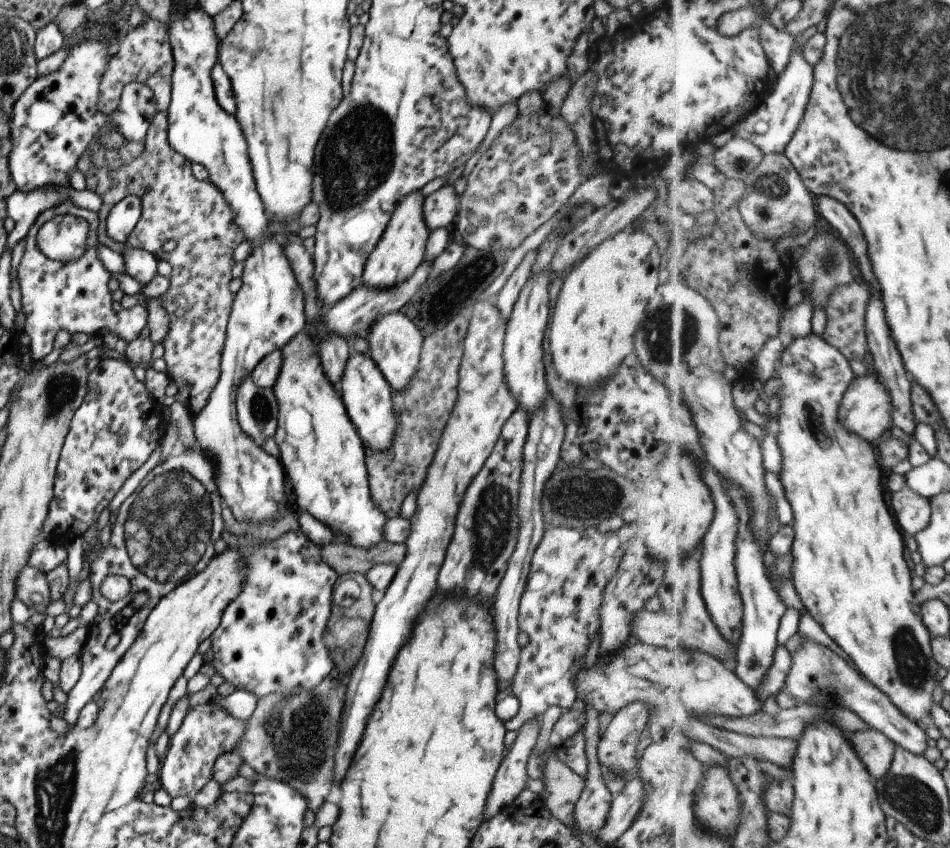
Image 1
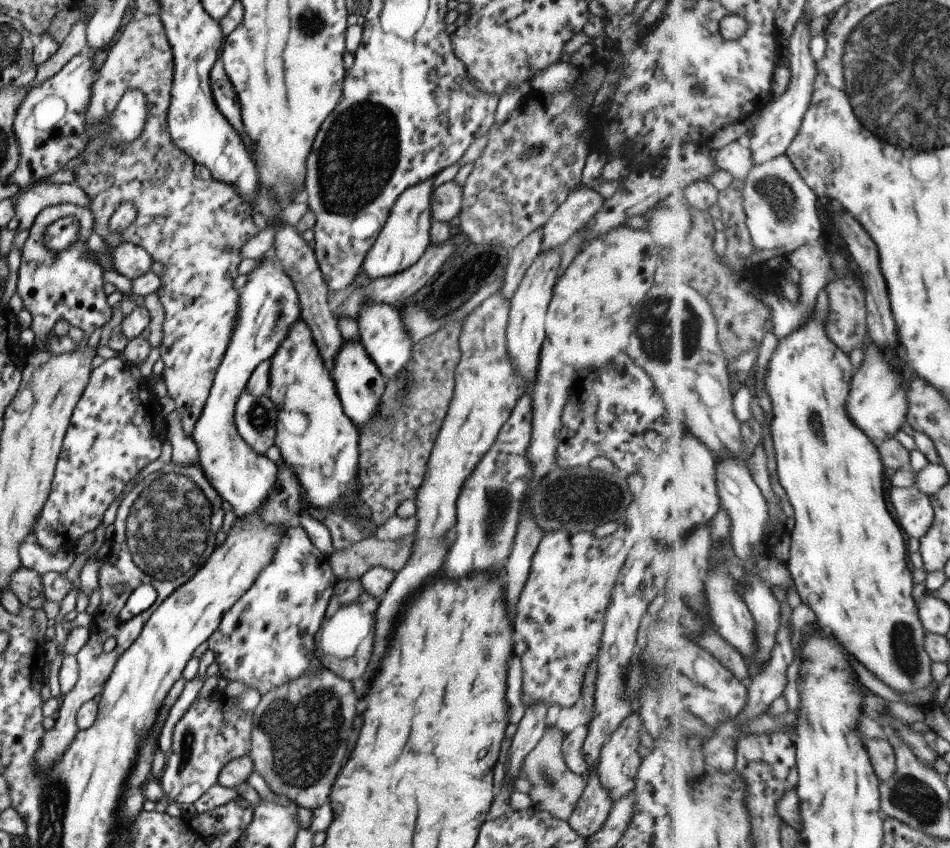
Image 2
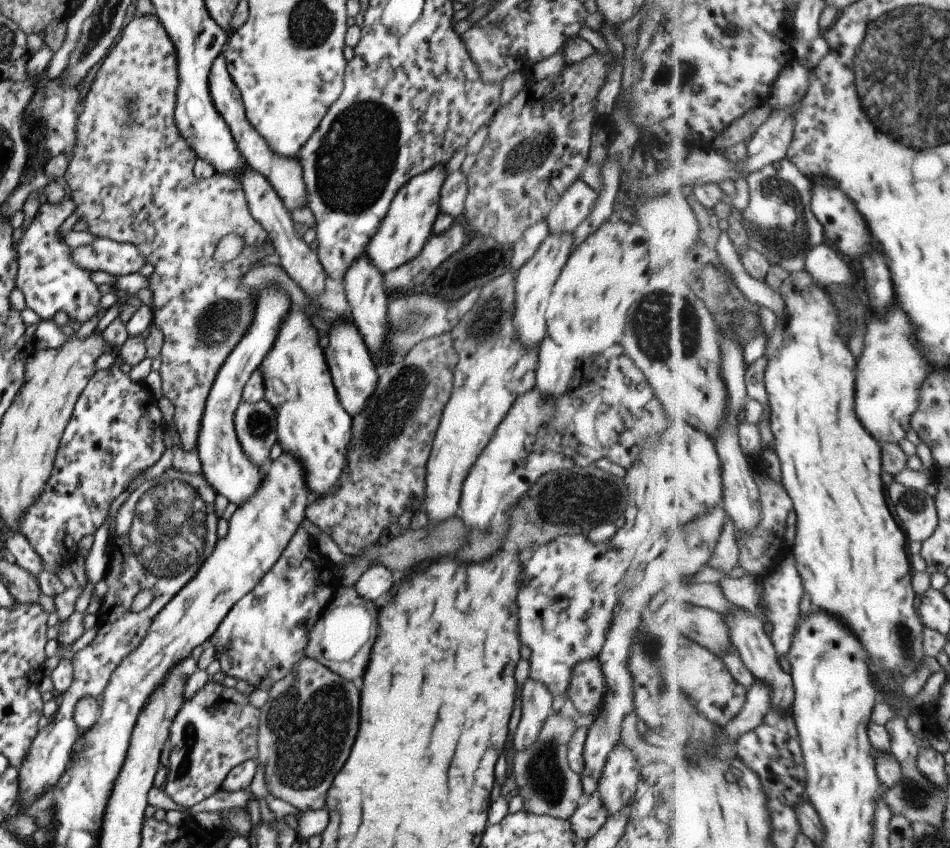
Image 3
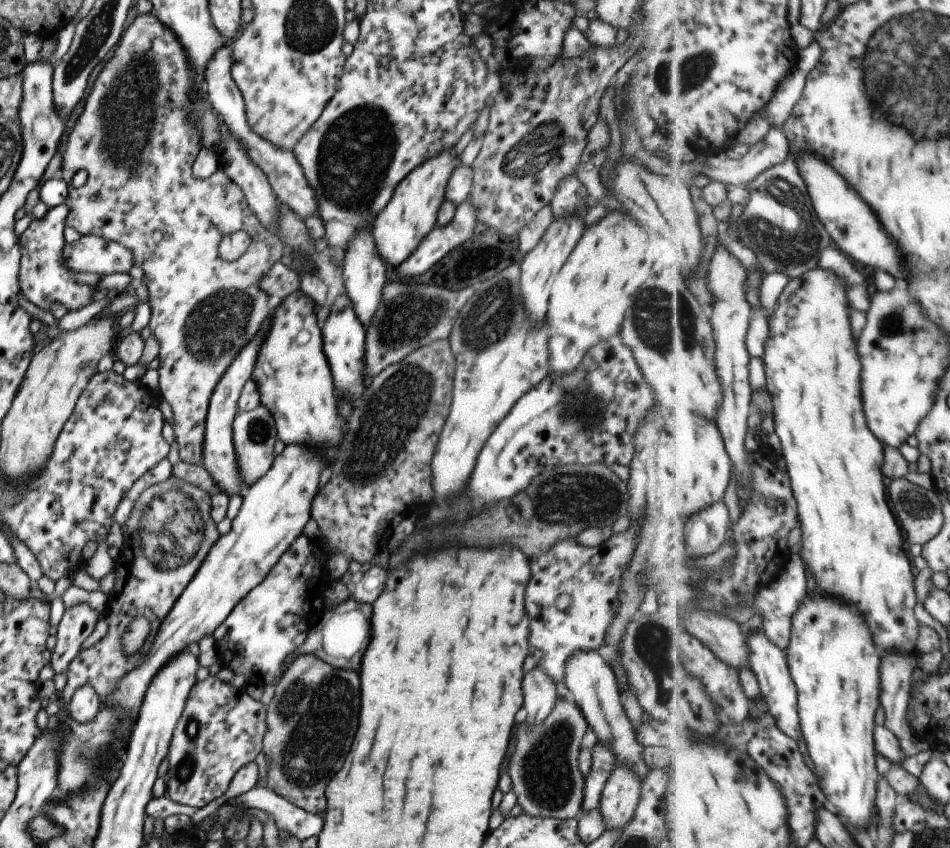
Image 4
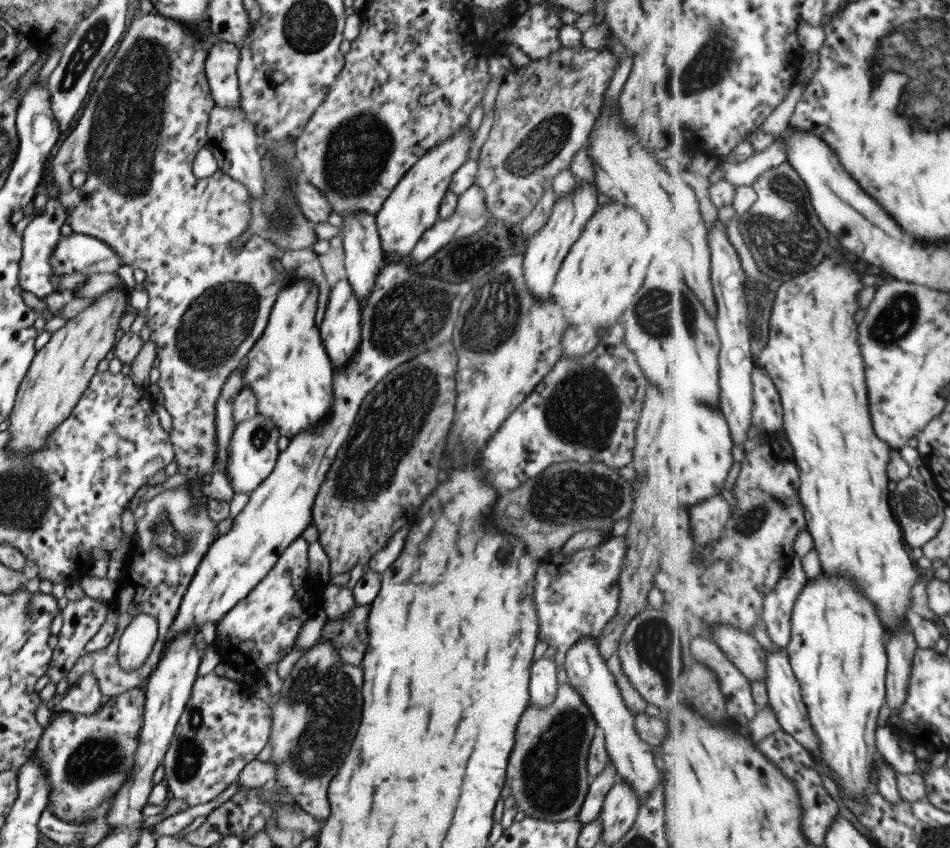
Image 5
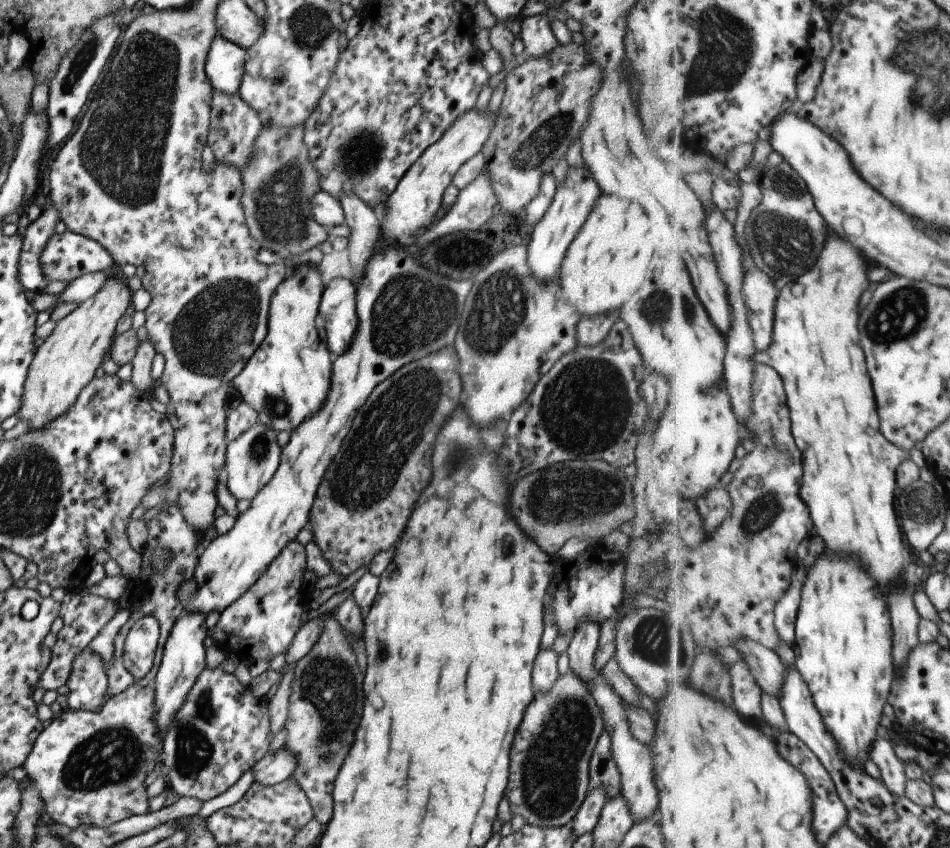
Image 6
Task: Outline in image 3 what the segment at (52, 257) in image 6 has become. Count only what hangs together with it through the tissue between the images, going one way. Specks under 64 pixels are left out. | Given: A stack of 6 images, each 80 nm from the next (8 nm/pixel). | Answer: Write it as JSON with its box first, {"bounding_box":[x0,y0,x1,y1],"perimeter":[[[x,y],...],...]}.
{"bounding_box":[69,237,145,277],"perimeter":[[[95,237],[89,244],[72,248],[69,254],[76,267],[88,273],[101,270],[114,277],[136,273],[145,264],[135,246],[105,237]]]}

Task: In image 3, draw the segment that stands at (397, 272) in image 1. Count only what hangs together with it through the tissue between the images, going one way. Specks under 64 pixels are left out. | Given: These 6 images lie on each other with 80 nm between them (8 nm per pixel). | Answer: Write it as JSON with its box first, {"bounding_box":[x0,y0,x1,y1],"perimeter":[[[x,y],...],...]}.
{"bounding_box":[365,164,446,274],"perimeter":[[[436,164],[422,173],[412,176],[393,195],[386,213],[379,221],[365,250],[368,259],[382,274],[401,266],[405,261],[411,260],[418,252],[421,252],[423,243],[432,233],[434,220],[439,213],[439,193],[446,177],[444,168],[445,165]]]}

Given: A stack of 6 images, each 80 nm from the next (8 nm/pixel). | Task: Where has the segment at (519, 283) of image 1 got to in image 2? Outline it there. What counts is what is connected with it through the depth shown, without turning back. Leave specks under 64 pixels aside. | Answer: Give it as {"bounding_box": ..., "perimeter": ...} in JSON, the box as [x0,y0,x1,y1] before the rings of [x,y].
{"bounding_box":[500,229,542,302],"perimeter":[[[536,229],[527,234],[519,244],[509,250],[508,263],[506,264],[500,290],[508,302],[513,291],[517,288],[518,280],[522,277],[525,269],[537,256],[537,253],[540,252],[541,241],[542,237],[539,234],[539,229]]]}

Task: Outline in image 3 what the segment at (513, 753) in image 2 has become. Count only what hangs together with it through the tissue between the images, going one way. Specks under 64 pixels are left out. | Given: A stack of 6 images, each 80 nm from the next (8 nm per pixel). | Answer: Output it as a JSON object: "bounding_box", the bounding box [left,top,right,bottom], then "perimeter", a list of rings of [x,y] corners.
{"bounding_box":[513,677,552,748],"perimeter":[[[527,677],[521,686],[519,702],[521,715],[513,736],[513,748],[529,747],[535,740],[543,721],[551,712],[552,694],[538,680]]]}

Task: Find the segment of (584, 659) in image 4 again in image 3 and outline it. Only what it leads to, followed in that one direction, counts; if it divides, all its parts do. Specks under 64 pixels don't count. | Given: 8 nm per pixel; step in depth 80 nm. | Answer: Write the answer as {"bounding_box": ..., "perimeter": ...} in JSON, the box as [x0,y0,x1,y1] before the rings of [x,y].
{"bounding_box":[567,658,605,718],"perimeter":[[[597,658],[579,661],[571,667],[567,697],[581,716],[596,718],[605,688],[605,679]]]}

